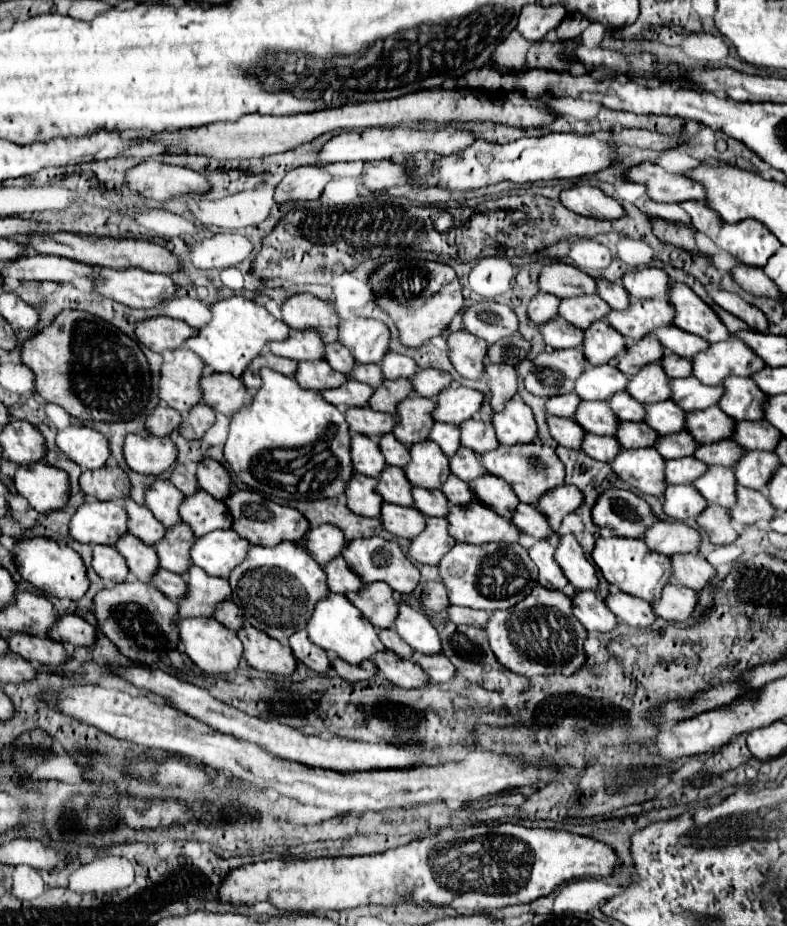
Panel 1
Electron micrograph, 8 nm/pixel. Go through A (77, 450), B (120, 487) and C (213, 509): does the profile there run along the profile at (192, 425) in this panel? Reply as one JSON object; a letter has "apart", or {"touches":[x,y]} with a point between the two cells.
{"A":"apart","B":"apart","C":"apart"}

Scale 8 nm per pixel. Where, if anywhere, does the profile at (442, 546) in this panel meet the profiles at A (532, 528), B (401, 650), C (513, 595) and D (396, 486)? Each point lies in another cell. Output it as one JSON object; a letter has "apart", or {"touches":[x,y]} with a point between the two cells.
{"A":"apart","B":"apart","C":{"touches":[446,552]},"D":"apart"}

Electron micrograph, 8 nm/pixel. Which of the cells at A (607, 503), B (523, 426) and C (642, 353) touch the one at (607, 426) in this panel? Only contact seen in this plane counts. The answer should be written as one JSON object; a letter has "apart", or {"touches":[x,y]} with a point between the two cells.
{"A":"apart","B":"apart","C":"apart"}

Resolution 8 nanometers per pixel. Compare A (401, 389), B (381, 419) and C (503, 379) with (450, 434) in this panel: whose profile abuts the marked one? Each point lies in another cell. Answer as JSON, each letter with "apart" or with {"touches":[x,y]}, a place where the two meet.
{"A":"apart","B":"apart","C":"apart"}

